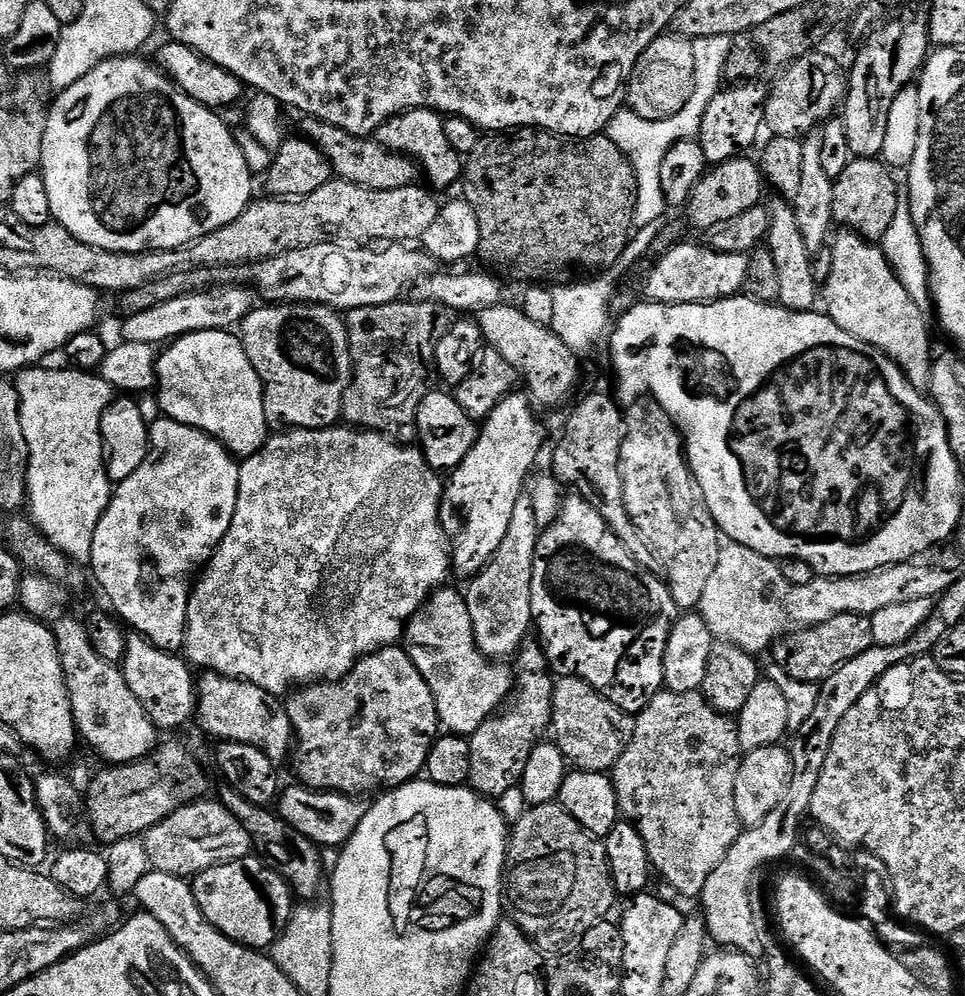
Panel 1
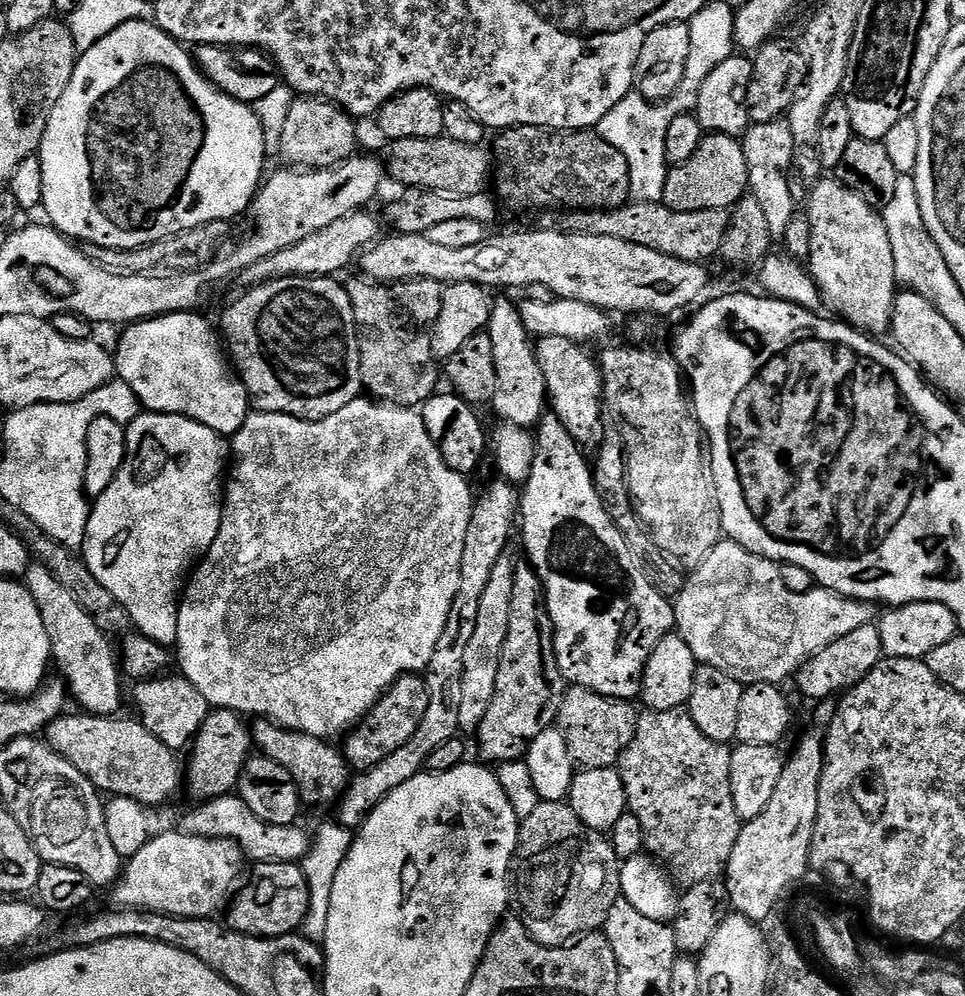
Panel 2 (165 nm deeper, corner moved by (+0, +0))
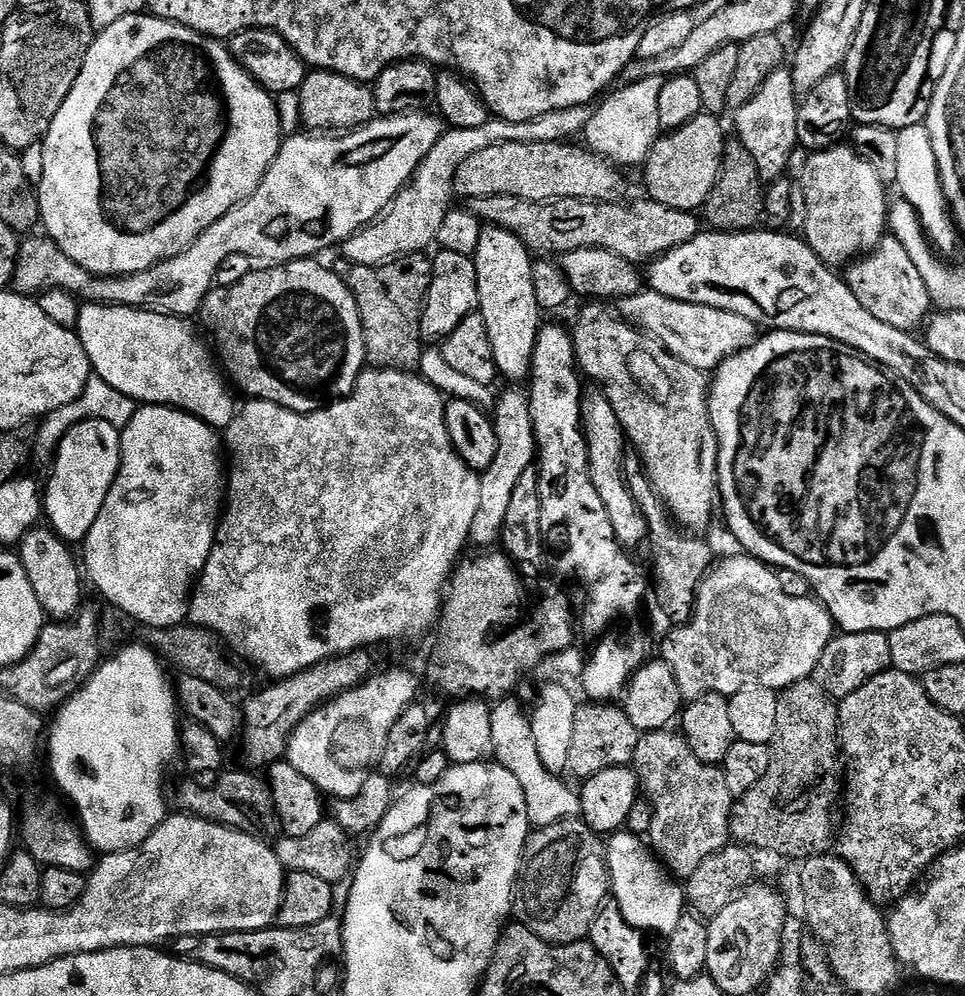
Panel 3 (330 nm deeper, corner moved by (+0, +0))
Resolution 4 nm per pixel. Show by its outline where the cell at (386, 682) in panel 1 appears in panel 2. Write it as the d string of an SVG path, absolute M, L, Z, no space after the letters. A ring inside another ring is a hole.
M409 674L399 676L384 696L372 707L372 711L347 733L348 741L342 744L344 757L356 770L367 770L378 766L382 758L390 758L394 750L406 746L410 738L414 738L414 730L418 730L418 722L426 718L428 705L428 687L424 685L423 675Z

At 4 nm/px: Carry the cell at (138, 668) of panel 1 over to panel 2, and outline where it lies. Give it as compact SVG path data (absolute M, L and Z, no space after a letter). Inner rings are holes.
M165 674L154 680L146 680L135 685L136 708L140 723L162 742L162 746L173 750L187 749L200 733L201 726L206 722L210 705L202 694L182 674Z

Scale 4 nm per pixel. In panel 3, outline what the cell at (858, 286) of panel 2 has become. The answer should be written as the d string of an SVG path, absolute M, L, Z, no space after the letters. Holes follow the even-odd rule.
M851 146L827 148L821 152L811 153L804 164L804 173L798 180L799 187L804 189L804 223L803 239L813 248L822 262L829 266L847 265L853 258L867 254L880 245L888 227L888 210L890 199L886 185L880 181L877 172Z

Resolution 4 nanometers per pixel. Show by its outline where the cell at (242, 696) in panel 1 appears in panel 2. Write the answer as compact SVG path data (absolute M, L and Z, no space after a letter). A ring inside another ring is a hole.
M256 718L251 721L250 731L252 733L252 743L263 755L269 756L278 766L290 770L290 778L300 791L301 801L308 804L329 804L335 805L343 796L344 791L354 775L343 751L336 748L335 743L323 740L310 734L292 732L289 728L284 728L272 720Z

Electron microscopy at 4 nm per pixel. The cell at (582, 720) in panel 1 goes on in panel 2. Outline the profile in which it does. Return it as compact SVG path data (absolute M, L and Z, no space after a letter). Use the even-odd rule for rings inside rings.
M575 686L569 687L564 693L558 727L566 738L566 746L573 765L579 766L581 769L611 768L619 765L620 756L628 749L636 733L638 712L637 709L634 710L632 707L633 705L626 700L612 700L594 690L586 690Z

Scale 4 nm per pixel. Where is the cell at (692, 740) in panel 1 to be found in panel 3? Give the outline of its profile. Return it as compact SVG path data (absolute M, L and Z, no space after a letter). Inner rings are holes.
M665 730L662 732L646 732L641 735L636 753L632 759L636 777L640 780L640 791L654 806L654 826L650 833L650 844L654 849L657 857L663 862L664 866L679 879L686 880L690 874L694 874L695 870L702 862L706 862L706 858L710 858L710 854L714 854L718 850L722 850L730 842L732 834L732 806L734 797L730 794L730 786L726 783L726 774L723 767L719 764L707 764L702 762L702 758L698 758L698 754L694 754L694 750L690 750L690 746L686 742L686 738L679 731L672 732L673 730Z

